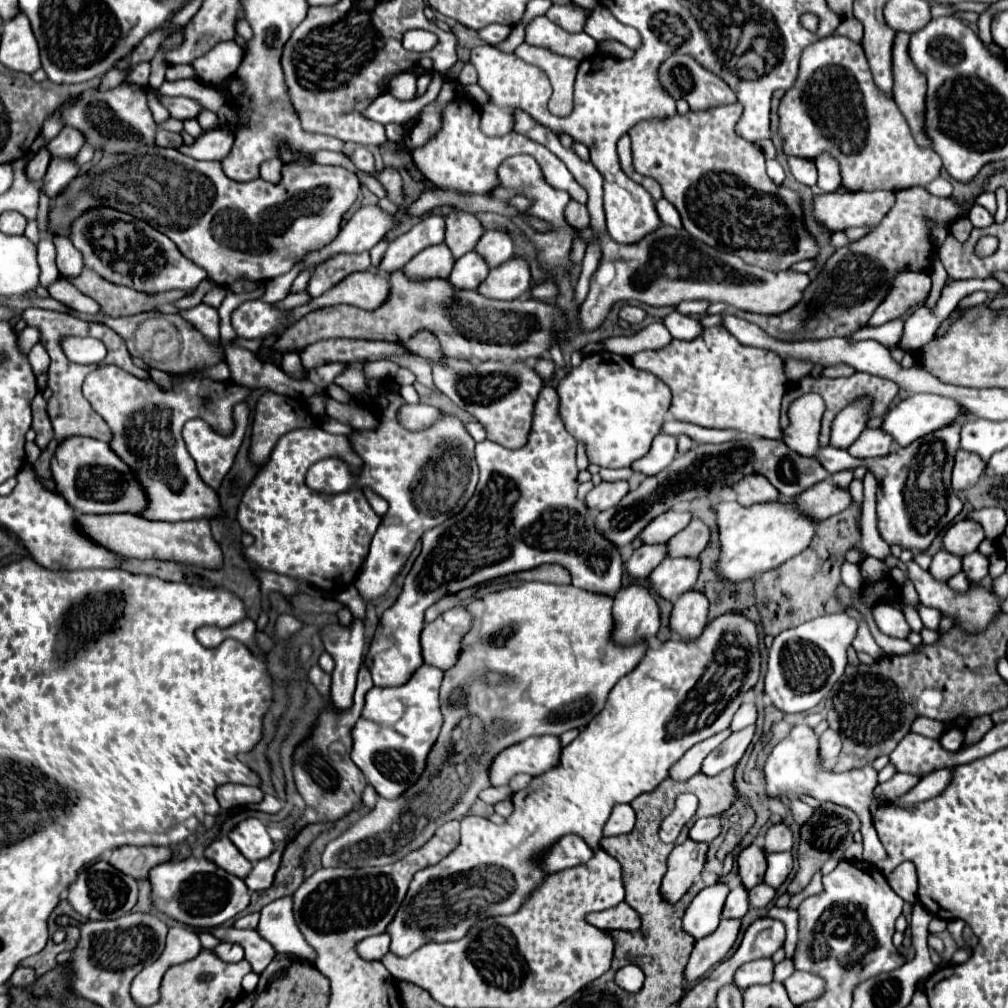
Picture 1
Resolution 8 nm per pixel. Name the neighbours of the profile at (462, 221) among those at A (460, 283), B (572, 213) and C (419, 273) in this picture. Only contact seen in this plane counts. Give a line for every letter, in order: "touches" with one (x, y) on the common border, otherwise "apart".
A: touches (464, 253)
B: apart
C: touches (449, 250)

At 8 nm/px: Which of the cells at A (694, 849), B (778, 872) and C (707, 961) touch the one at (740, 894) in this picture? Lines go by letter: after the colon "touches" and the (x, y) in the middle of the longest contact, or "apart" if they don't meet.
A: apart
B: apart
C: touches (730, 918)

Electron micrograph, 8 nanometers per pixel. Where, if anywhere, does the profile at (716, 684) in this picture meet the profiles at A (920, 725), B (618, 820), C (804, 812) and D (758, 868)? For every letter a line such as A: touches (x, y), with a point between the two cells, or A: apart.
A: apart
B: touches (609, 815)
C: apart
D: apart

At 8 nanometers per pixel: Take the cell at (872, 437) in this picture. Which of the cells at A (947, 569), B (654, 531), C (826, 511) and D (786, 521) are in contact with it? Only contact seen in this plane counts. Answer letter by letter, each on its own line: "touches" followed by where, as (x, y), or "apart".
A: apart
B: apart
C: apart
D: apart

